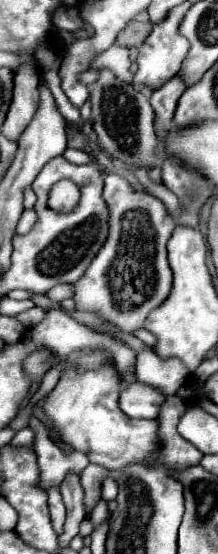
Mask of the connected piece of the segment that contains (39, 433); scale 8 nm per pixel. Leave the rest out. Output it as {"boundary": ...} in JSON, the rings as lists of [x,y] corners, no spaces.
{"boundary":[[[35,416],[29,418],[27,424],[35,432],[35,452],[37,452],[37,462],[41,470],[41,488],[47,490],[51,484],[59,486],[61,480],[69,474],[81,474],[81,470],[89,464],[89,458],[85,452],[73,452],[73,454],[63,454],[47,436],[47,430],[41,420]]]}

